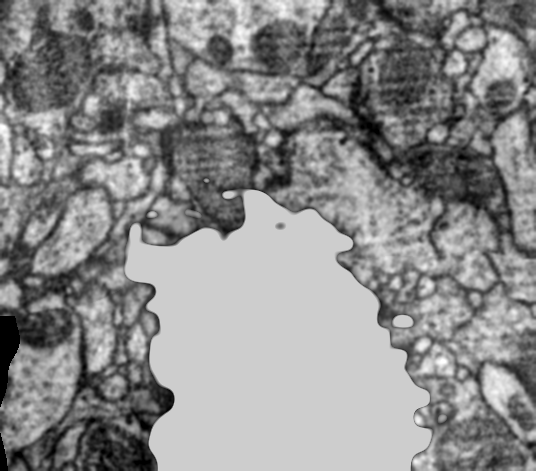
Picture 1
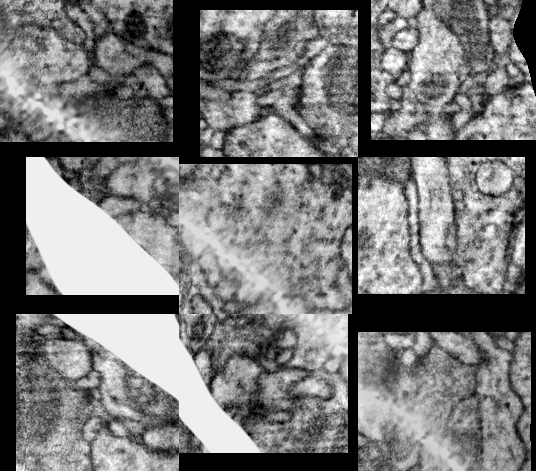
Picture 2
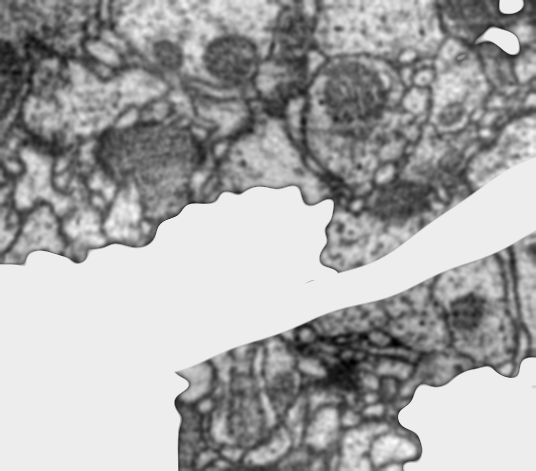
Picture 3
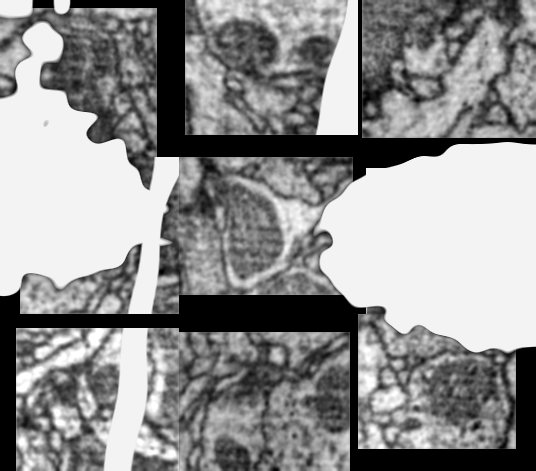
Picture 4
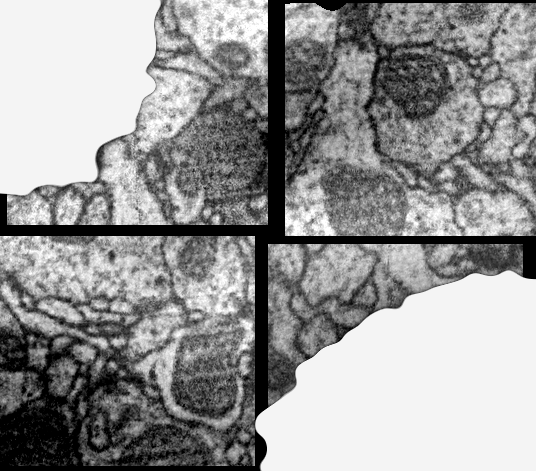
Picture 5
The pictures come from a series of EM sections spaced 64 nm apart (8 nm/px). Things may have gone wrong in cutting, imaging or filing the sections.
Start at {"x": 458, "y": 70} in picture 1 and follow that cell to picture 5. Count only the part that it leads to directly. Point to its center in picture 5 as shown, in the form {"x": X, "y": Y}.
{"x": 501, "y": 94}

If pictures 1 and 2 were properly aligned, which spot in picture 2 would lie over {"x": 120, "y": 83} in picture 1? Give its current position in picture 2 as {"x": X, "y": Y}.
{"x": 38, "y": 50}

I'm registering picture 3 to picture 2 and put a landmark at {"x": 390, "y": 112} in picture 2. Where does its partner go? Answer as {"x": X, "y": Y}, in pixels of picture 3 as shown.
{"x": 404, "y": 153}

